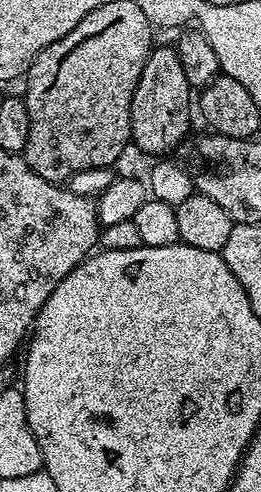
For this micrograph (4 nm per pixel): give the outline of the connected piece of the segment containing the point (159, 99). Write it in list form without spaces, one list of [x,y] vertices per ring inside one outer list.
[[[167,45],[152,48],[143,68],[141,79],[133,91],[131,104],[131,141],[143,153],[167,155],[187,137],[191,129],[193,90],[185,79],[185,67],[179,58],[178,48]]]

